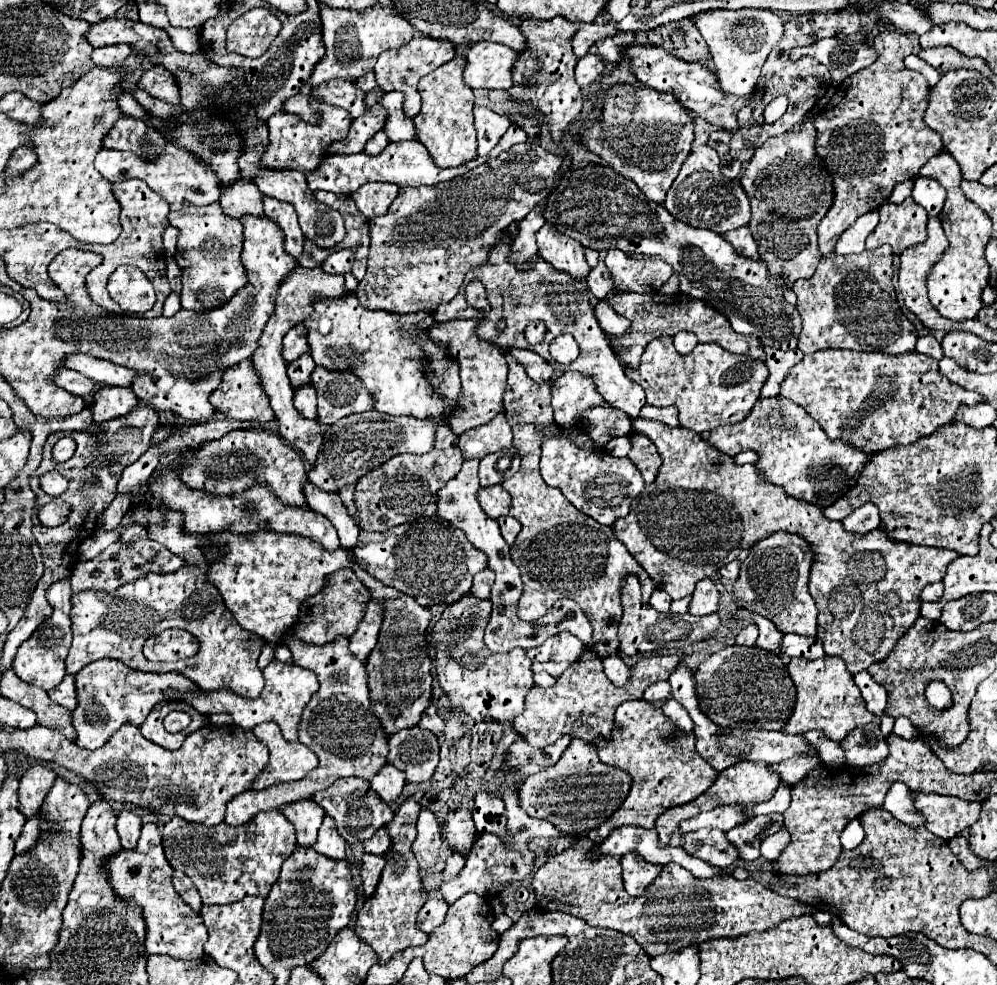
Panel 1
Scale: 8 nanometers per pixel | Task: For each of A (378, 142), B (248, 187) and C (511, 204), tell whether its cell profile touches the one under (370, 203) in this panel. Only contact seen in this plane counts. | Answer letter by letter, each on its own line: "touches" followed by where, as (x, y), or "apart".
A: apart
B: apart
C: touches (388, 207)

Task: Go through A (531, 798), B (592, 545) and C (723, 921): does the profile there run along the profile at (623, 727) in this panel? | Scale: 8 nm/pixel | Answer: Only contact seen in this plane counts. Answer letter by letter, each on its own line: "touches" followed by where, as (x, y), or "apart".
A: touches (628, 792)
B: apart
C: touches (590, 840)

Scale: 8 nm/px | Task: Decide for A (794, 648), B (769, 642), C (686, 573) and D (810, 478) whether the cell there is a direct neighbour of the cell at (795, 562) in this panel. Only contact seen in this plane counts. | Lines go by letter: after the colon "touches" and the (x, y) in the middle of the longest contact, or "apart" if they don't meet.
A: touches (800, 634)
B: touches (770, 620)
C: touches (810, 567)
D: apart

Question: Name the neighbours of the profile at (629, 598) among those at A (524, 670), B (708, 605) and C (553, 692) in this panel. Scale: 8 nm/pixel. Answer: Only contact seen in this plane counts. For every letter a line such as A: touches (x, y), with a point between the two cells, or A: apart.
A: apart
B: touches (702, 615)
C: touches (662, 654)

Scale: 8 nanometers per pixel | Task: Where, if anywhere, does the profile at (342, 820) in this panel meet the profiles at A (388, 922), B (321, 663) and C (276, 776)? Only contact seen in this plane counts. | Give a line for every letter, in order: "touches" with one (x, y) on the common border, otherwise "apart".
A: touches (390, 819)
B: touches (337, 780)
C: apart

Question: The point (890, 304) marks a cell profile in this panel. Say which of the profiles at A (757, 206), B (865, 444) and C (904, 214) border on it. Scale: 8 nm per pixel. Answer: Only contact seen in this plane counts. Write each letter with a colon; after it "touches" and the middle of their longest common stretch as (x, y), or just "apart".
A: touches (803, 277)
B: touches (859, 350)
C: touches (881, 246)

